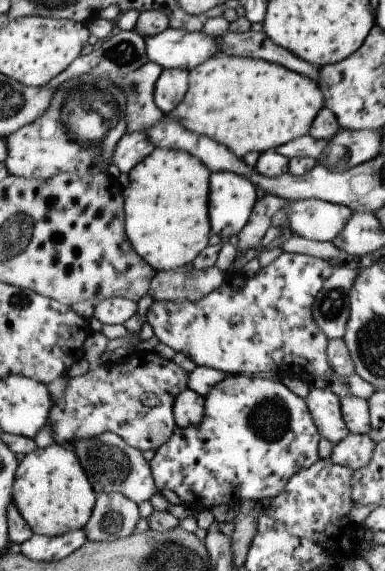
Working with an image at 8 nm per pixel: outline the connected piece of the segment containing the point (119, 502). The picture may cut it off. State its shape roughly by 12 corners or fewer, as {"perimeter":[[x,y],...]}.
{"perimeter":[[118,492],[96,495],[82,529],[109,542],[130,535],[136,506]]}

